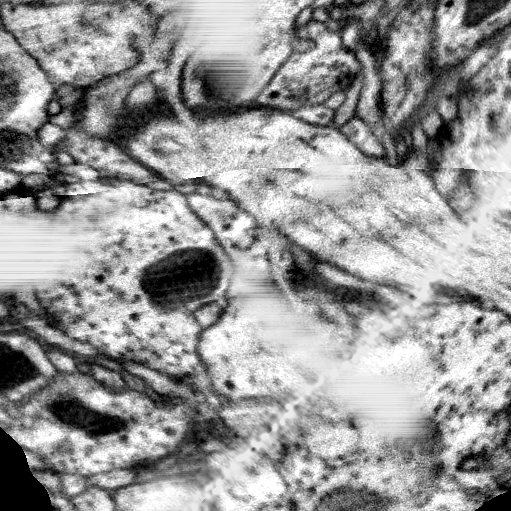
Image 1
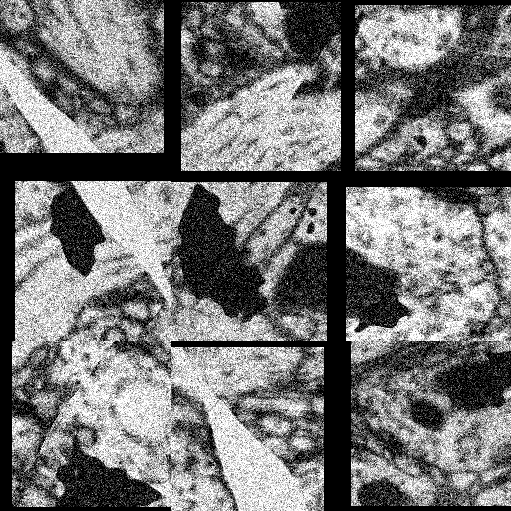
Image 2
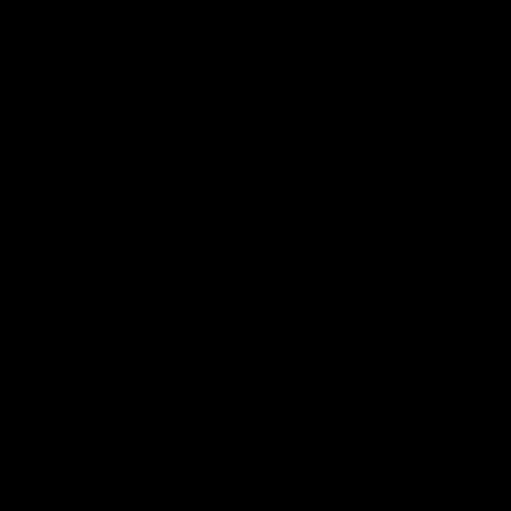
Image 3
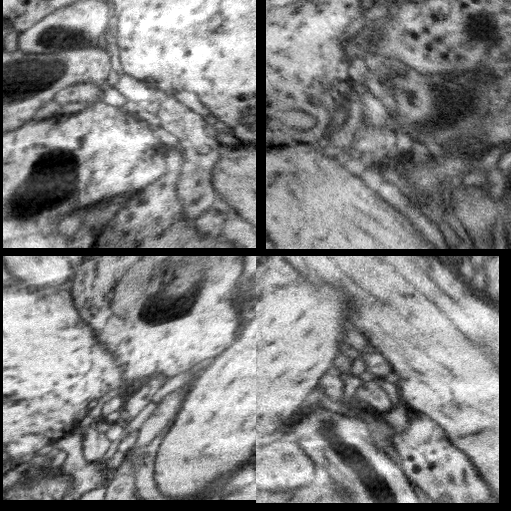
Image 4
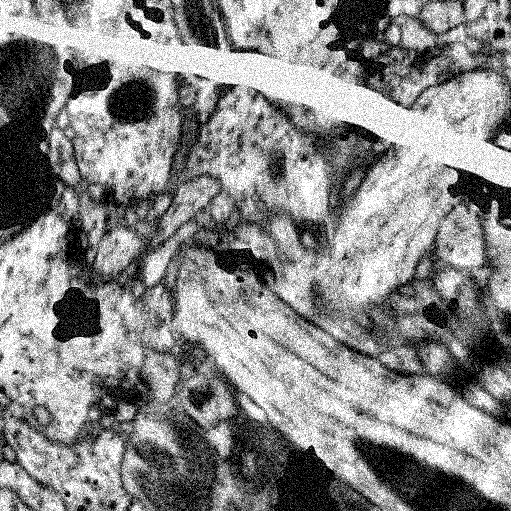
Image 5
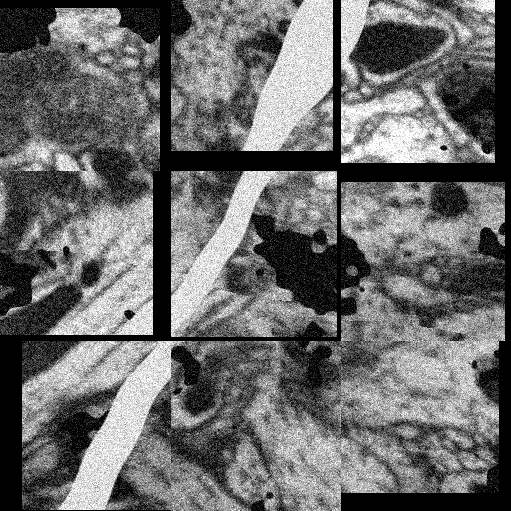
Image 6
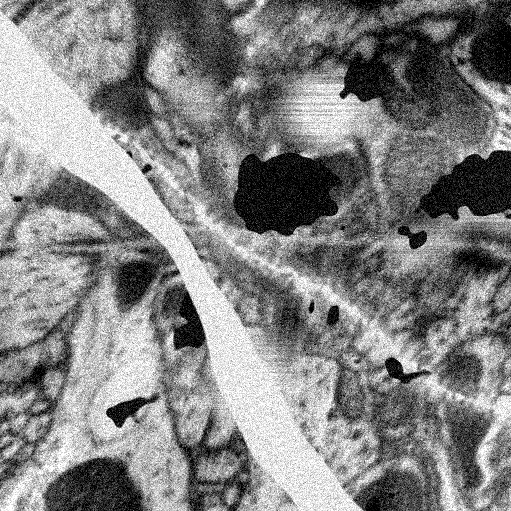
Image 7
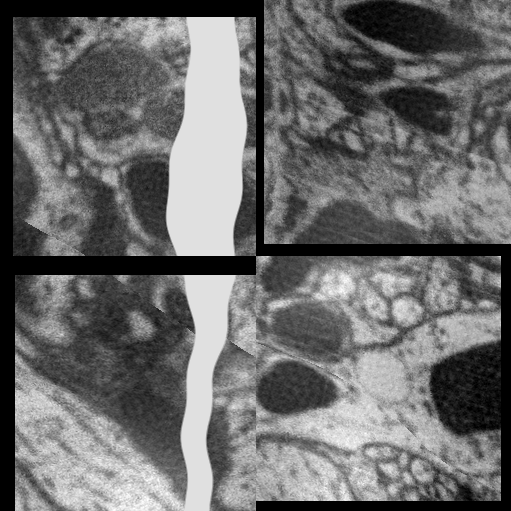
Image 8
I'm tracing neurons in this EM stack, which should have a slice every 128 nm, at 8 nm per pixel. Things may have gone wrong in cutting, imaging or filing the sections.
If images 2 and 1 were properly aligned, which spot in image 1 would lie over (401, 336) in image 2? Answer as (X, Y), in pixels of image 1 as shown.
(134, 321)

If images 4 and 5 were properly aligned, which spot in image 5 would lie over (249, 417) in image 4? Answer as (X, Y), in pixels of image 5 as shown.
(408, 214)

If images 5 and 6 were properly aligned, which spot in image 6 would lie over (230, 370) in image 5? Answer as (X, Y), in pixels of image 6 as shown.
(121, 188)

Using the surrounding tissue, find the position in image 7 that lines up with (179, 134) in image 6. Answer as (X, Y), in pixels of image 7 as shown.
(352, 232)

